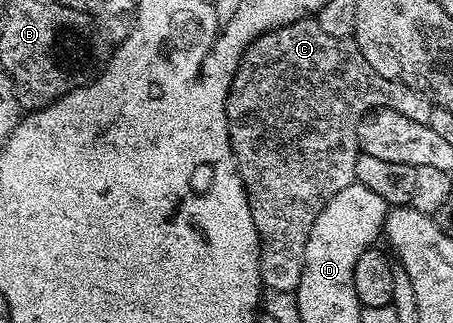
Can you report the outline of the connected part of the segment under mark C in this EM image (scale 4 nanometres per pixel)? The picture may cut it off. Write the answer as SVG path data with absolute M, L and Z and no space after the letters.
M307 18L292 22L288 26L280 26L276 30L265 32L263 36L250 43L248 50L242 55L242 61L236 70L234 81L230 84L230 93L226 99L226 117L230 127L230 145L238 163L238 172L242 175L242 184L246 188L248 206L252 210L252 222L256 222L256 230L258 231L260 274L262 275L263 289L270 291L271 288L274 292L297 293L300 286L300 274L304 270L304 250L308 242L308 234L316 222L319 210L333 196L340 194L340 190L344 190L344 186L355 183L354 167L360 151L358 147L358 124L362 117L375 108L391 108L400 114L404 114L404 118L412 118L412 122L429 124L434 107L435 105L430 97L423 92L418 92L416 89L408 87L407 84L401 84L399 80L389 80L380 74L376 74L376 70L372 70L372 66L368 66L368 62L357 44L350 40L332 38L332 34L324 34L324 30L320 30L317 19Z

